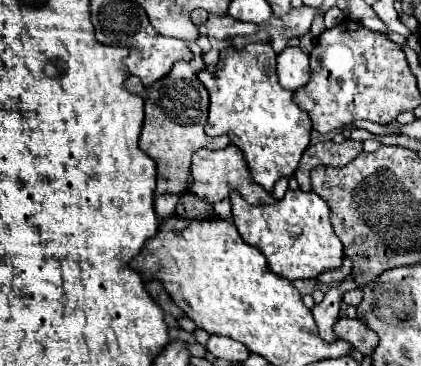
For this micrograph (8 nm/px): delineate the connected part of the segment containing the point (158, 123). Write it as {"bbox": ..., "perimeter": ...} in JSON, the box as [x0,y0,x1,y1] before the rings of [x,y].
{"bbox":[126,44,230,194],"perimeter":[[[196,44],[192,50],[192,62],[176,62],[174,68],[154,82],[152,86],[142,86],[138,78],[128,76],[126,88],[138,92],[144,98],[144,126],[140,134],[140,148],[156,162],[158,186],[156,194],[182,194],[192,184],[190,160],[198,148],[226,148],[230,138],[210,138],[204,134],[204,124],[208,118],[208,92],[198,80],[198,72],[204,70],[202,50]]]}

